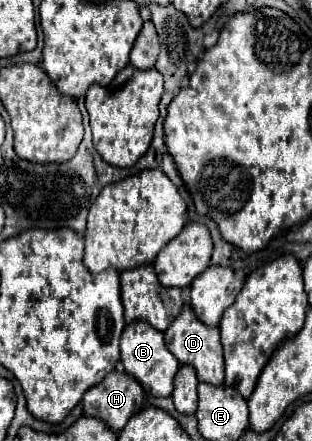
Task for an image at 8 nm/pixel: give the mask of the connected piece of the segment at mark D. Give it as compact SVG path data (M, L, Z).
M189 303L181 307L179 315L171 321L171 327L167 327L163 335L169 351L179 359L179 363L195 367L199 381L205 381L211 385L223 385L223 349L219 341L219 329L207 327L205 323L201 323L191 311Z

